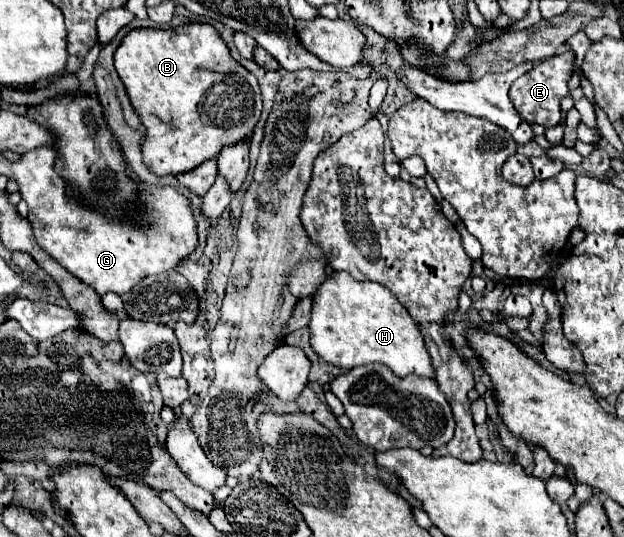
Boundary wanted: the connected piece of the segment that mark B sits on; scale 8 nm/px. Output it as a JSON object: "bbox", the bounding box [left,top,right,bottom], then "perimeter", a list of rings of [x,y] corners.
{"bbox":[115,23,261,177],"perimeter":[[[187,23],[175,29],[133,29],[115,51],[115,69],[147,129],[141,147],[143,161],[159,177],[187,173],[203,161],[217,157],[223,145],[250,136],[259,121],[261,91],[255,75],[231,57],[217,29],[207,23]]]}

